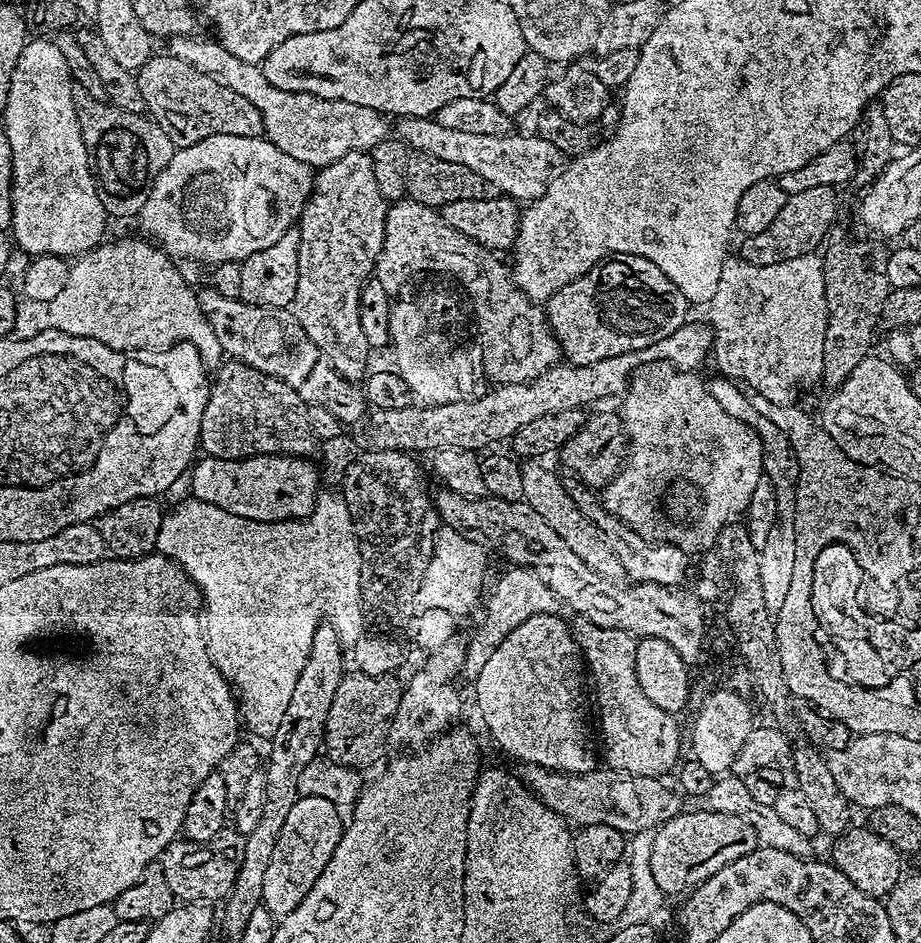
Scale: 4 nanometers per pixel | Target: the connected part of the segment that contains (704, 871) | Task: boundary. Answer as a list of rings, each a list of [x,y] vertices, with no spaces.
[[[681,810],[677,816],[659,825],[651,835],[650,873],[664,894],[684,894],[695,889],[706,878],[718,874],[722,866],[750,854],[758,846],[752,828],[740,818],[734,818],[734,814],[714,814],[701,810]]]

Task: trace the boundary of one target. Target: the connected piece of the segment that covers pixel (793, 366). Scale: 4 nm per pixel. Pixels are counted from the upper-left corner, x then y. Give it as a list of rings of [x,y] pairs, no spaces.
[[[809,254],[807,256],[799,256],[793,260],[787,260],[786,262],[778,262],[774,266],[754,266],[753,264],[747,264],[745,260],[739,258],[732,258],[725,263],[722,274],[718,278],[718,286],[714,290],[712,299],[708,301],[706,305],[706,311],[708,311],[708,317],[706,317],[707,323],[712,330],[712,350],[711,355],[716,356],[716,364],[718,367],[719,375],[729,378],[729,380],[736,384],[743,386],[745,389],[751,390],[753,388],[755,395],[762,399],[768,399],[770,403],[791,405],[794,398],[792,395],[796,392],[796,387],[800,384],[800,379],[808,372],[808,367],[811,364],[815,365],[820,359],[821,354],[821,339],[824,336],[824,270],[825,265],[820,264],[820,260],[816,257],[816,254]]]

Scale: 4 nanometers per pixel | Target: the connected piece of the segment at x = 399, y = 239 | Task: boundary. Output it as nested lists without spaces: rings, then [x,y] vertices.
[[[407,198],[395,201],[387,209],[384,218],[384,239],[378,249],[378,255],[374,261],[374,266],[380,269],[380,273],[385,275],[393,270],[402,270],[406,266],[412,268],[441,268],[447,269],[448,272],[456,273],[459,278],[464,280],[465,284],[478,288],[484,278],[482,272],[484,264],[489,261],[489,251],[480,252],[481,245],[474,242],[470,238],[466,238],[462,234],[458,234],[456,230],[450,226],[446,226],[443,219],[434,217],[433,209],[428,208],[425,204],[419,204]]]

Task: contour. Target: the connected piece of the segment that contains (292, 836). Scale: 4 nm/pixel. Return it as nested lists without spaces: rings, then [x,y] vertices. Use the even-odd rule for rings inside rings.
[[[302,796],[290,806],[282,830],[278,830],[278,842],[274,842],[274,854],[270,854],[270,866],[266,866],[266,878],[262,878],[262,904],[271,916],[279,918],[290,914],[298,902],[314,886],[318,874],[326,866],[342,831],[341,809],[326,798]]]

